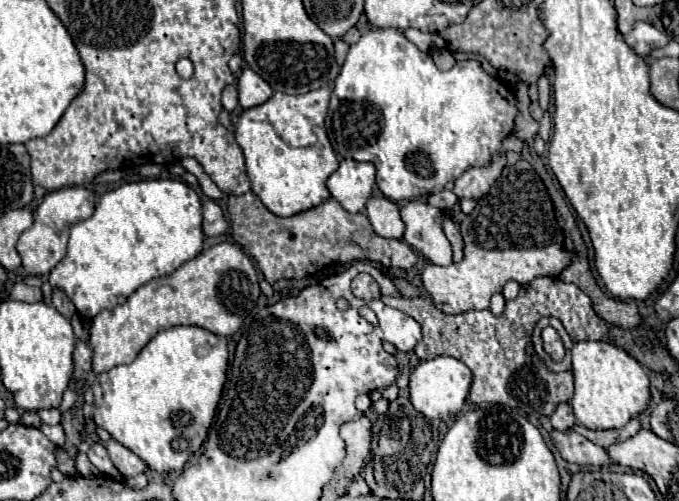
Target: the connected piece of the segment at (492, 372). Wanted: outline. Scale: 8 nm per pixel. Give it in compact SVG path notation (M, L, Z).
M539 276L535 280L531 280L527 286L521 288L519 296L511 302L507 302L503 316L495 318L491 314L491 310L481 310L481 312L465 312L465 314L445 314L439 308L435 308L433 300L429 296L425 298L391 298L387 296L385 302L393 308L403 310L405 314L413 316L417 322L421 322L423 328L423 340L415 346L415 354L419 356L419 360L431 360L437 356L451 356L457 358L461 362L465 362L471 372L473 372L473 384L469 390L469 398L475 404L503 404L503 406L511 406L521 410L523 414L527 414L529 418L537 420L539 416L551 416L555 412L555 408L561 402L571 402L573 398L573 374L571 370L567 372L551 372L543 360L539 360L535 354L527 354L527 344L531 342L533 336L533 328L535 324L545 316L555 316L563 322L565 330L571 334L571 338L577 340L603 340L603 342L613 342L609 338L609 330L607 330L607 322L593 310L591 298L581 292L575 284L567 284L559 278L551 278L551 276Z

